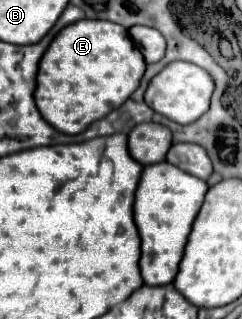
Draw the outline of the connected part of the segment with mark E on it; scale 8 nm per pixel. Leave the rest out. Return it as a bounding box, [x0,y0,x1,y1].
[34,18,146,134]

